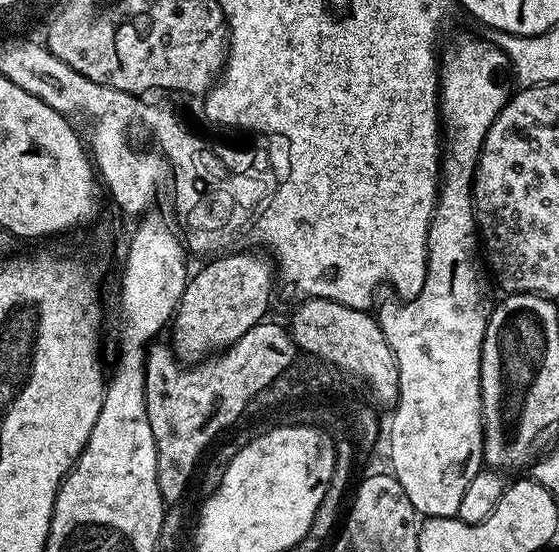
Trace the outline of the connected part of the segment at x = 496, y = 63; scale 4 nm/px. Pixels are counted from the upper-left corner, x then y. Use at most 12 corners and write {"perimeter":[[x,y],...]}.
{"perimeter":[[497,42],[440,55],[426,280],[376,318],[398,362],[390,467],[453,519],[483,470],[484,137]]}

